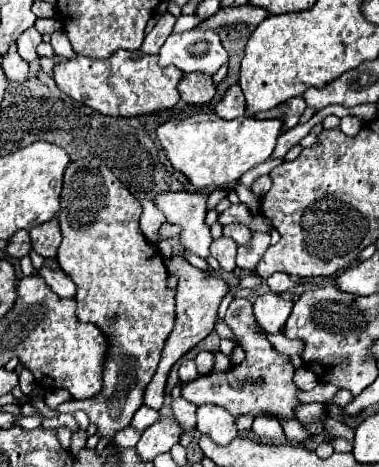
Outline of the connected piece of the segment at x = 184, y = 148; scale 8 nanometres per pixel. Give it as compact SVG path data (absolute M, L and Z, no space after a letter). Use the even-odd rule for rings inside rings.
M196 113L186 119L170 119L156 129L156 137L166 151L172 167L188 177L196 189L228 187L226 181L240 181L240 177L264 163L276 145L282 123L276 119L260 121L254 117L238 117L232 121L220 119L216 113Z

